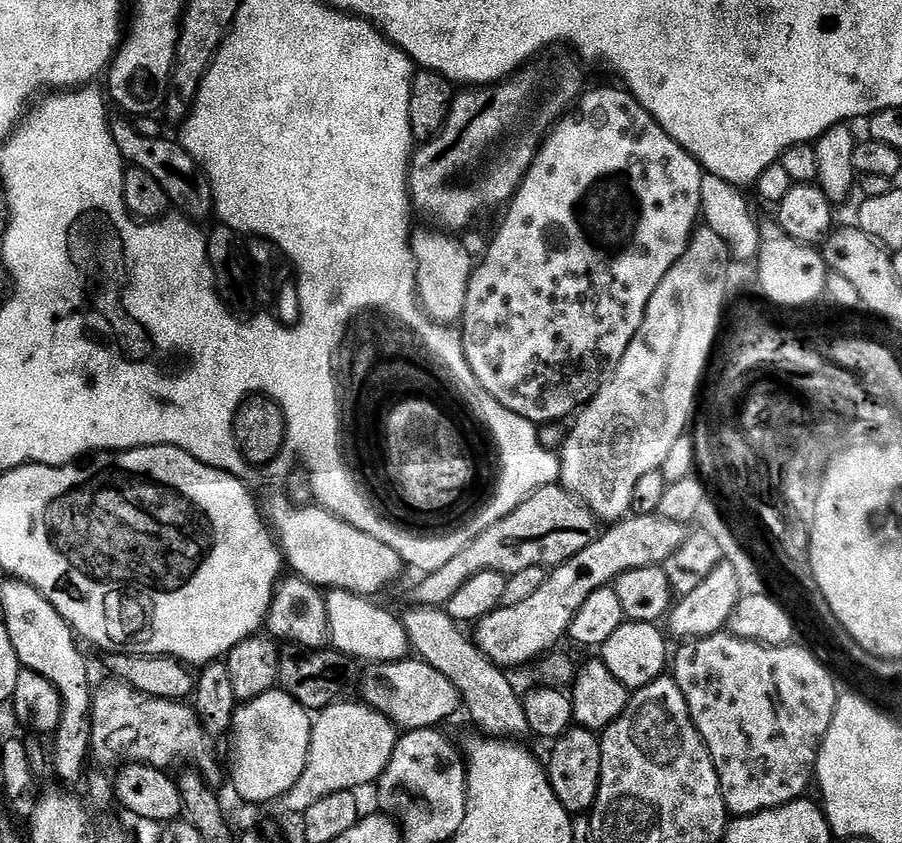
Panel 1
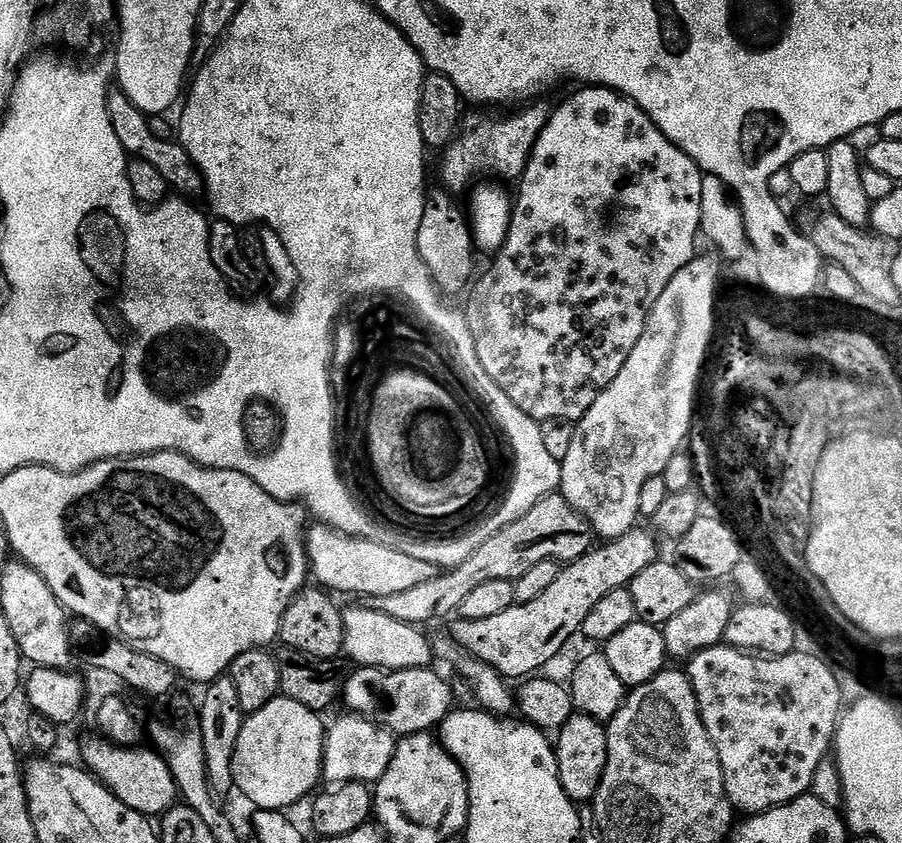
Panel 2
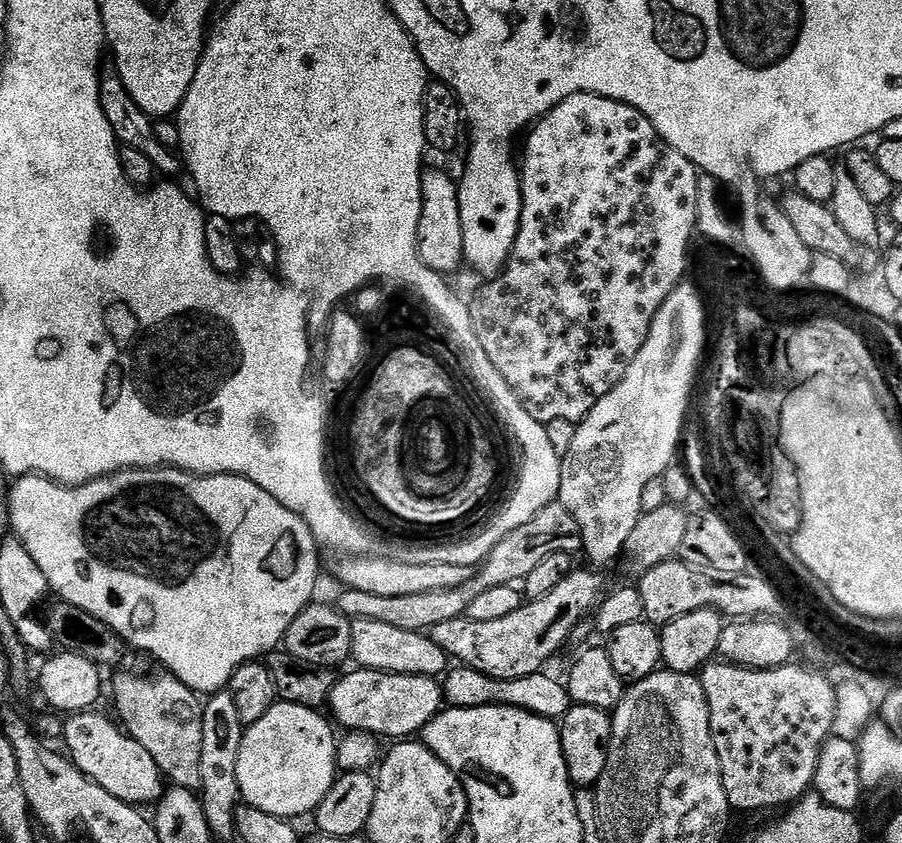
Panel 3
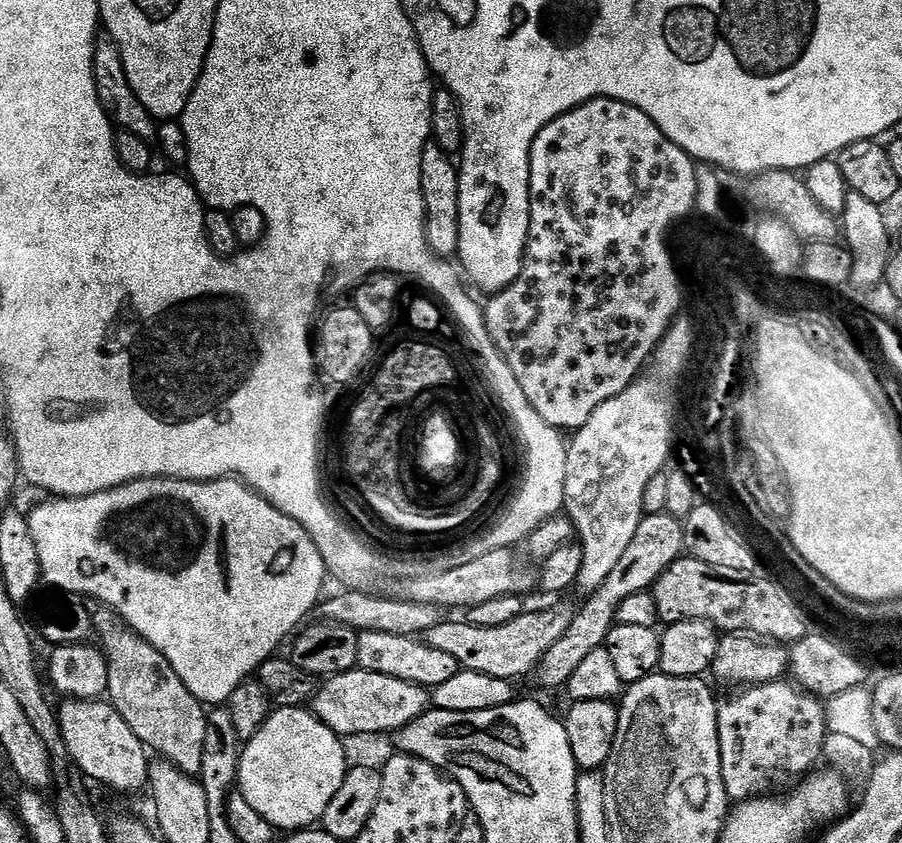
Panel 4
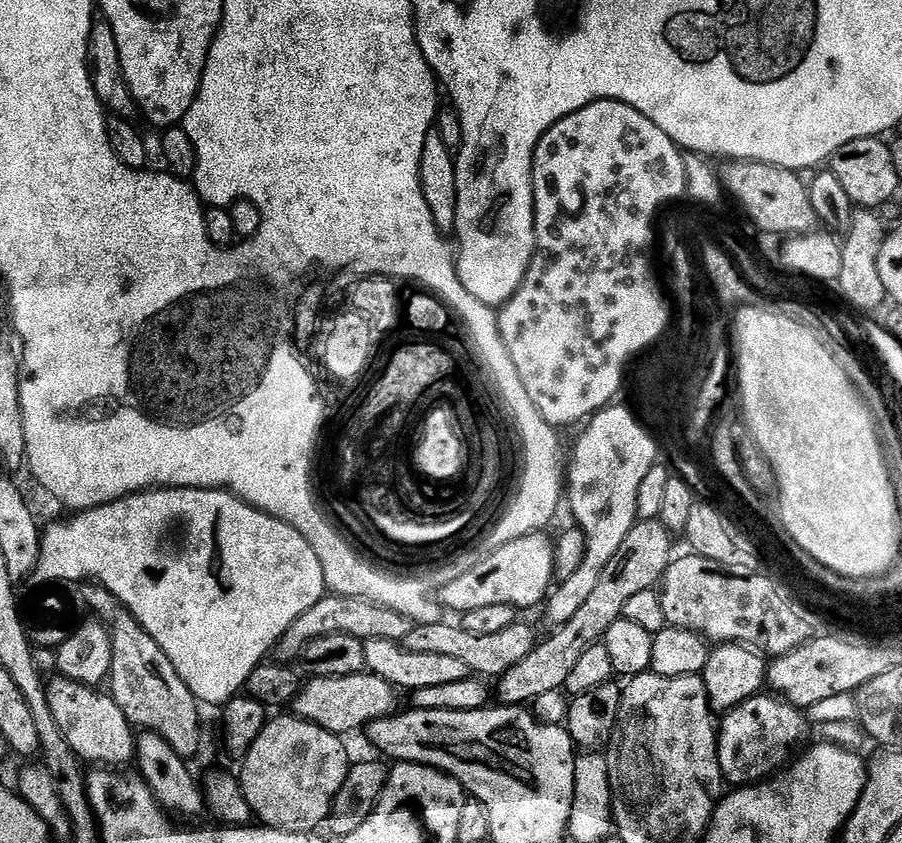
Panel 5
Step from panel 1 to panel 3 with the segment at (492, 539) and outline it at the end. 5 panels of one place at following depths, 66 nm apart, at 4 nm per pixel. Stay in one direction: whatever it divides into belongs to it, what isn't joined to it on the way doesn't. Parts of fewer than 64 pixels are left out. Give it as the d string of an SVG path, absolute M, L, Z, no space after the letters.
M555 502L546 506L540 513L534 515L534 520L518 530L507 534L469 575L468 581L457 588L434 590L426 594L402 594L398 598L382 598L382 594L366 594L363 590L349 588L341 591L338 607L349 620L373 620L386 622L386 626L395 626L398 630L427 633L442 622L450 622L450 618L464 615L466 606L478 598L485 590L494 590L494 586L516 584L522 582L542 562L542 558L550 558L550 554L563 552L579 553L584 546L584 539L578 530L578 522L574 522L574 514L566 510L563 504Z

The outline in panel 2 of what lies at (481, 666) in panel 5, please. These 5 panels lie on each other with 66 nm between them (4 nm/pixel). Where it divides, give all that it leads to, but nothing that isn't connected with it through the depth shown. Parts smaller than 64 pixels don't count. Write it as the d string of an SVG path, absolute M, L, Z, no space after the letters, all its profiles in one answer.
M637 526L616 540L593 547L582 558L565 563L558 578L543 594L538 594L534 602L516 604L502 610L502 614L494 614L494 618L453 619L451 638L458 647L509 681L520 682L535 677L539 673L536 671L546 667L567 646L568 639L583 629L586 614L590 614L610 590L627 588L642 570L646 570L646 566L656 563L657 537L645 528Z

